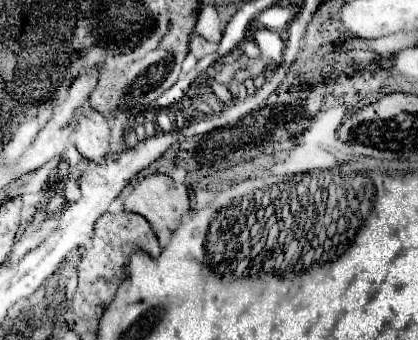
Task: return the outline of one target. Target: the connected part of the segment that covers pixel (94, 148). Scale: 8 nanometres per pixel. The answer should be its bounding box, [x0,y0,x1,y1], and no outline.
[74,110,110,164]

